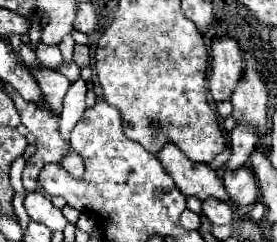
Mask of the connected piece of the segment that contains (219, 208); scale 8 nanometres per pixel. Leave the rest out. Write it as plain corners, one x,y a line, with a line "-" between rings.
207,199
207,201
203,201
203,213
205,213
205,217
207,217
213,225
229,225
229,223
233,221
231,209
229,209
225,203
217,201
217,199

